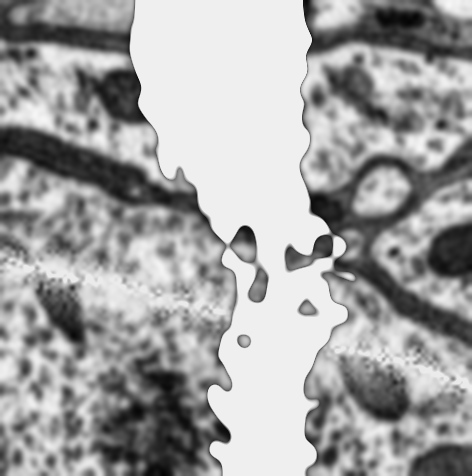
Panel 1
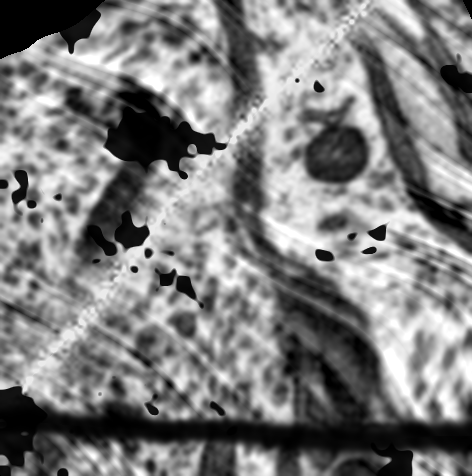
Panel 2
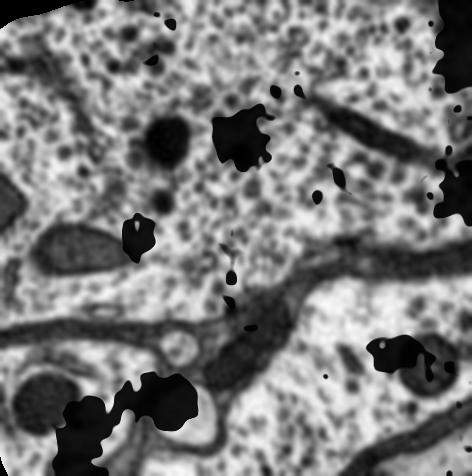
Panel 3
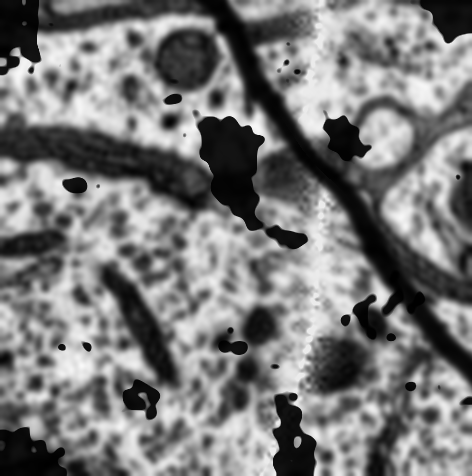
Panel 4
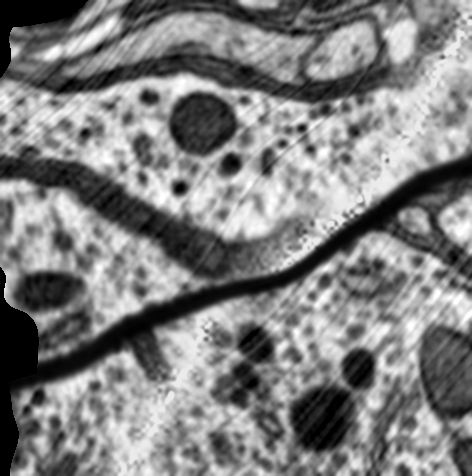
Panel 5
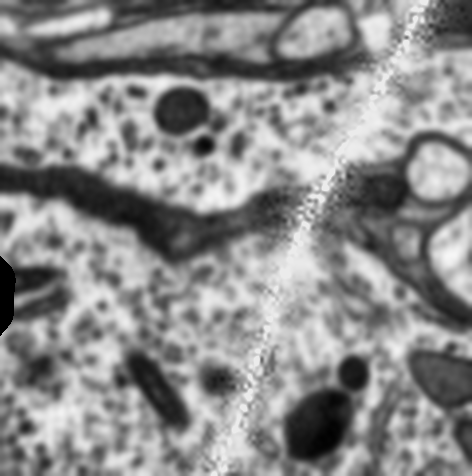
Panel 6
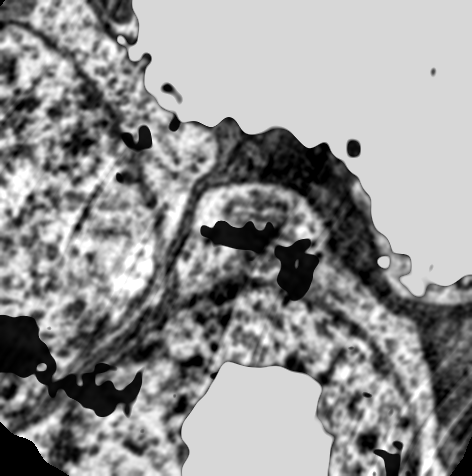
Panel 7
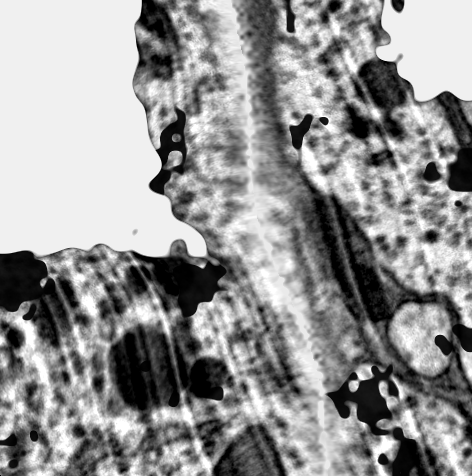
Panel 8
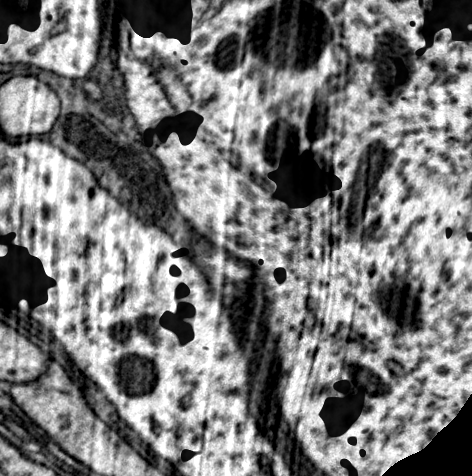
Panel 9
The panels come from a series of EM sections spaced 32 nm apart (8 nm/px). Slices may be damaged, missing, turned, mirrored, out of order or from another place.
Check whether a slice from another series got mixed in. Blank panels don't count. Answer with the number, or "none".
7

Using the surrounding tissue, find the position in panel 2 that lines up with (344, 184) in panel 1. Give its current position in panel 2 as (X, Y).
(394, 407)

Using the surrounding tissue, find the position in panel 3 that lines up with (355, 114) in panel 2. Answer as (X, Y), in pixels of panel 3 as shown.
(470, 372)

